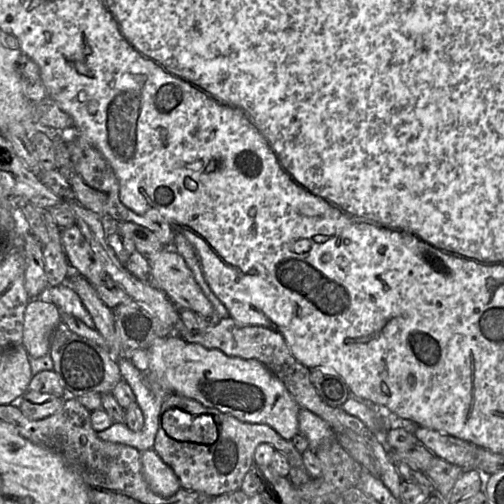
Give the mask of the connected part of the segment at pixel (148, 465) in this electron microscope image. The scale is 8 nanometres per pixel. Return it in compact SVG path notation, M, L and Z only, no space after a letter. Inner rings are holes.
M154 449L141 452L141 461L145 480L155 494L167 498L181 489L180 481L173 469Z

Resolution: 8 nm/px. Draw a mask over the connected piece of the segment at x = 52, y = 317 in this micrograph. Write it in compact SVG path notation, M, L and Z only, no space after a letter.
M39 298L30 300L25 310L21 342L30 358L48 354L52 334L61 322L62 314L55 304Z

